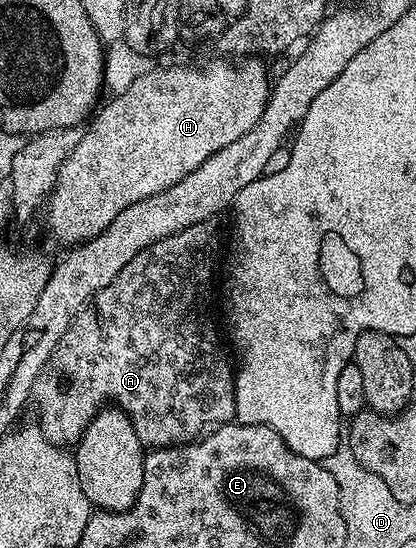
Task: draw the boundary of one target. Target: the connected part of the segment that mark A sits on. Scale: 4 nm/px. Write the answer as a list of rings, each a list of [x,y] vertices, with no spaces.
[[[212,222],[194,224],[190,228],[182,228],[182,232],[174,232],[174,236],[166,236],[166,240],[158,240],[150,248],[138,252],[106,288],[96,291],[92,296],[91,303],[80,311],[78,317],[66,328],[62,340],[54,348],[50,360],[42,368],[38,380],[32,389],[34,406],[40,409],[38,425],[41,430],[49,435],[60,434],[59,441],[64,444],[75,444],[80,441],[85,428],[90,420],[100,411],[105,404],[111,404],[127,414],[136,429],[138,440],[145,448],[159,448],[162,446],[182,446],[185,442],[194,442],[201,435],[211,434],[219,426],[226,426],[236,417],[236,384],[234,381],[234,366],[224,355],[224,346],[220,343],[220,334],[216,331],[216,322],[208,311],[208,289],[212,286],[212,261],[216,258],[216,230]]]

